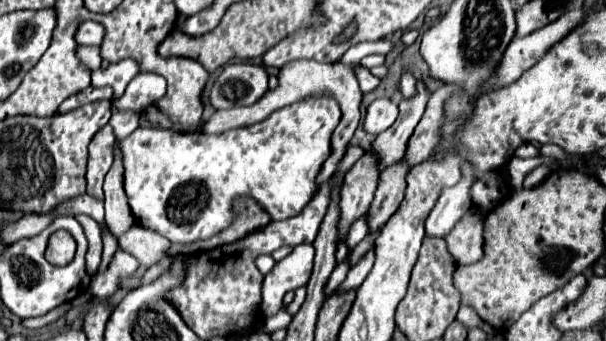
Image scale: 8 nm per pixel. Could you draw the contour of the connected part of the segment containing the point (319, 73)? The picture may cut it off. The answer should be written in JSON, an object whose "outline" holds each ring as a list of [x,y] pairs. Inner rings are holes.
{"outline":[[[291,60],[287,62],[281,70],[279,70],[279,84],[275,90],[267,90],[255,104],[251,106],[239,106],[239,108],[229,108],[229,110],[217,110],[201,128],[201,132],[205,134],[219,134],[219,132],[225,132],[229,128],[241,128],[241,126],[251,126],[255,122],[261,122],[265,120],[271,112],[287,106],[287,104],[293,104],[297,100],[303,100],[303,98],[309,98],[309,96],[315,96],[315,94],[331,94],[337,98],[339,106],[341,106],[341,112],[343,112],[343,118],[339,122],[339,126],[335,128],[333,136],[331,136],[331,154],[329,158],[325,160],[319,176],[317,176],[317,188],[321,188],[321,184],[325,184],[333,172],[337,170],[337,162],[343,158],[345,154],[345,148],[359,124],[359,104],[361,104],[361,90],[359,90],[359,84],[355,80],[355,74],[353,74],[353,68],[355,66],[343,66],[343,64],[319,64],[315,60]]]}

